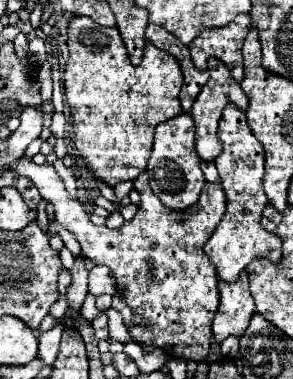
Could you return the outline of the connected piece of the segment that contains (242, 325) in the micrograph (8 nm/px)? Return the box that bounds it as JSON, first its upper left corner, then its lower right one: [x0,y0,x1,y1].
[213,272,255,344]

